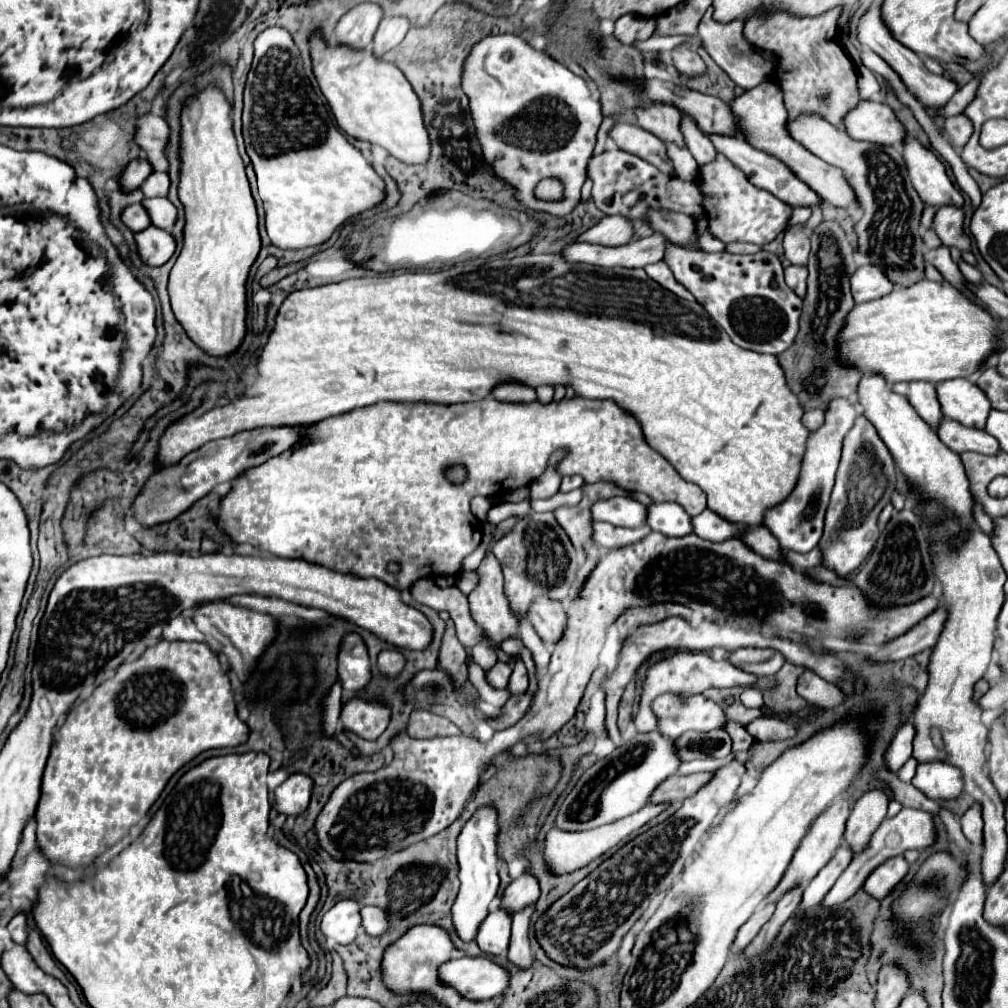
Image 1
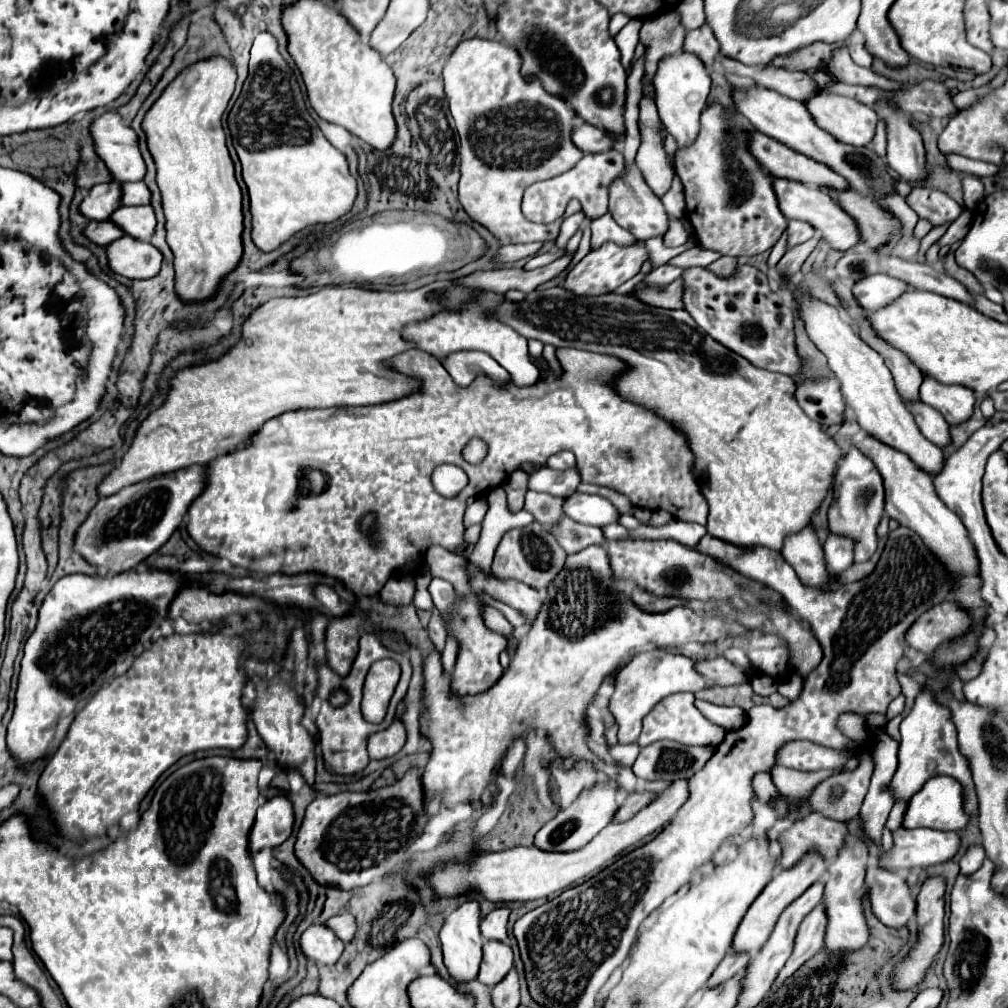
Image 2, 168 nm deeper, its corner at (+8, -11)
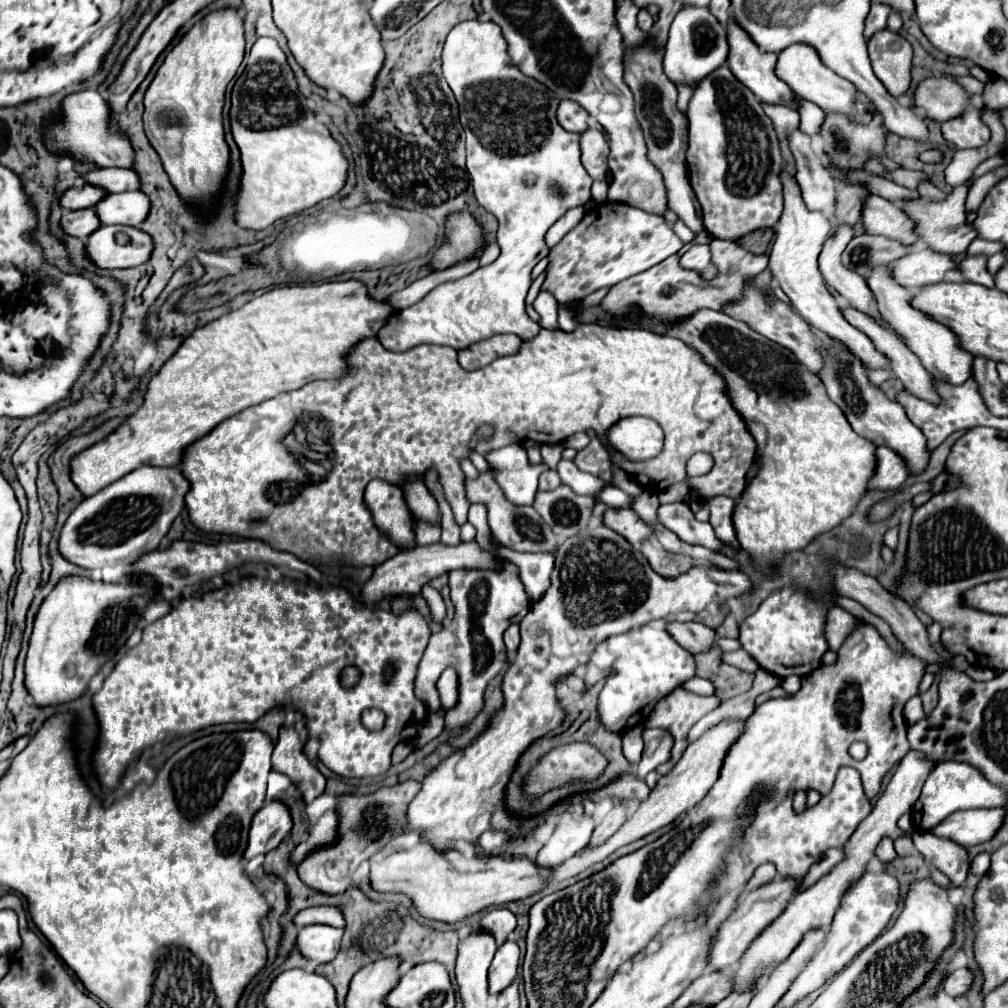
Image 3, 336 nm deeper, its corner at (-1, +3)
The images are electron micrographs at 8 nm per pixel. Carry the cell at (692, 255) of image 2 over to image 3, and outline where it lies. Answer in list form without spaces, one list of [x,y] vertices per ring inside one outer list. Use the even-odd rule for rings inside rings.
[[[594,204],[584,214],[582,222],[550,250],[548,274],[542,288],[552,292],[562,304],[568,300],[582,300],[598,288],[614,286],[628,276],[648,270],[676,254],[682,246],[684,242],[678,240],[666,220],[656,214],[626,204]]]

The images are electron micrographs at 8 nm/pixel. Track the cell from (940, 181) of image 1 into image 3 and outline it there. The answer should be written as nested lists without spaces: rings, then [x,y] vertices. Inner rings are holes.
[[[880,30],[868,42],[868,56],[878,80],[892,96],[904,96],[912,84],[912,46],[898,34]]]

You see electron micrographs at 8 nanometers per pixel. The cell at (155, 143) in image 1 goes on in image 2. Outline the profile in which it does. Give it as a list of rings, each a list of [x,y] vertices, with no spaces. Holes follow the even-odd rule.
[[[103,112],[91,122],[93,148],[113,180],[137,182],[145,178],[145,162],[137,148],[137,134],[119,122],[117,112]]]

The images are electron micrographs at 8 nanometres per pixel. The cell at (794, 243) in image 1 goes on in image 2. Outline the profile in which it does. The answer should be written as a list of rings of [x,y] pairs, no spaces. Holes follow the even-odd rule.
[[[789,220],[787,232],[789,232],[789,246],[797,246],[797,244],[809,240],[815,234],[815,228],[801,220]]]

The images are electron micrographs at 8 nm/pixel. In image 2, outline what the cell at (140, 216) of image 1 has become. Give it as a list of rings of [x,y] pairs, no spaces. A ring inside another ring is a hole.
[[[105,220],[105,222],[87,222],[85,228],[83,228],[83,234],[91,242],[95,242],[97,246],[107,246],[113,240],[117,240],[119,236],[123,236],[123,232],[111,220]]]

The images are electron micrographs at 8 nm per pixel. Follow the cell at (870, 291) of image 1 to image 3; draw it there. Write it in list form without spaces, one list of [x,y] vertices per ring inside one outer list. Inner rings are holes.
[[[928,248],[914,250],[908,256],[890,262],[888,266],[890,266],[892,278],[908,290],[916,290],[926,284],[942,282],[948,270],[958,268],[950,256],[932,252]]]

